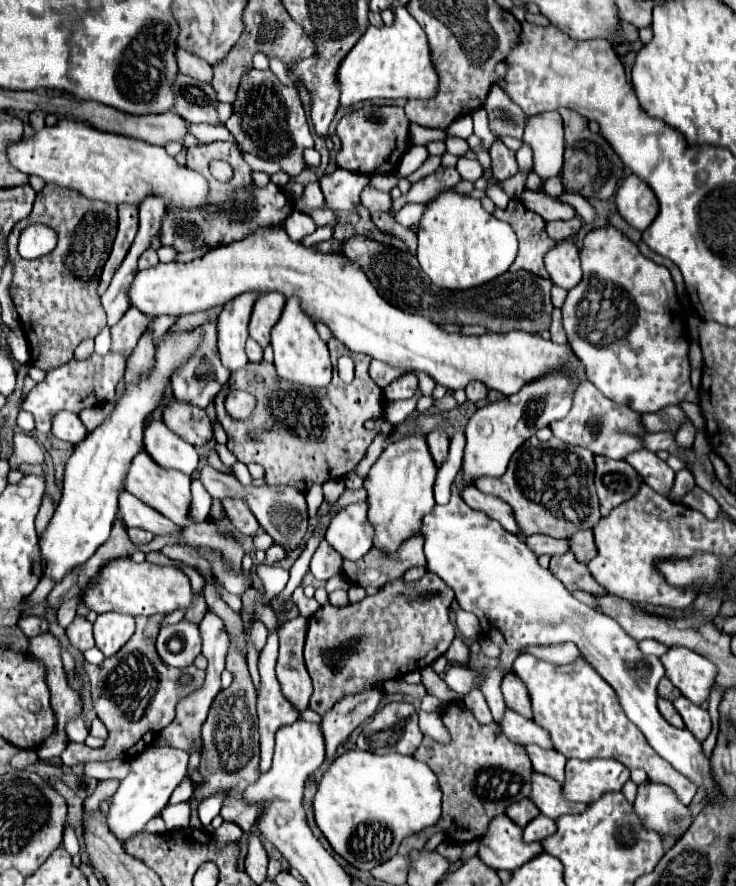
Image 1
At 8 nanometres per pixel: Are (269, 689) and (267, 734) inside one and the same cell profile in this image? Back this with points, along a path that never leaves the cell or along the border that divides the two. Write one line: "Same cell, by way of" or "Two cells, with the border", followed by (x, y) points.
Same cell, by way of (264, 731)

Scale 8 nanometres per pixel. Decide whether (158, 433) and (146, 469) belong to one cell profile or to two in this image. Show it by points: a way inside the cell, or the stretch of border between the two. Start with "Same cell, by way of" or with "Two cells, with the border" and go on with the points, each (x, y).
Two cells, with the border (144, 448), (148, 456), (151, 456), (156, 464), (162, 465), (164, 468), (179, 470), (185, 473), (185, 475), (191, 476)

